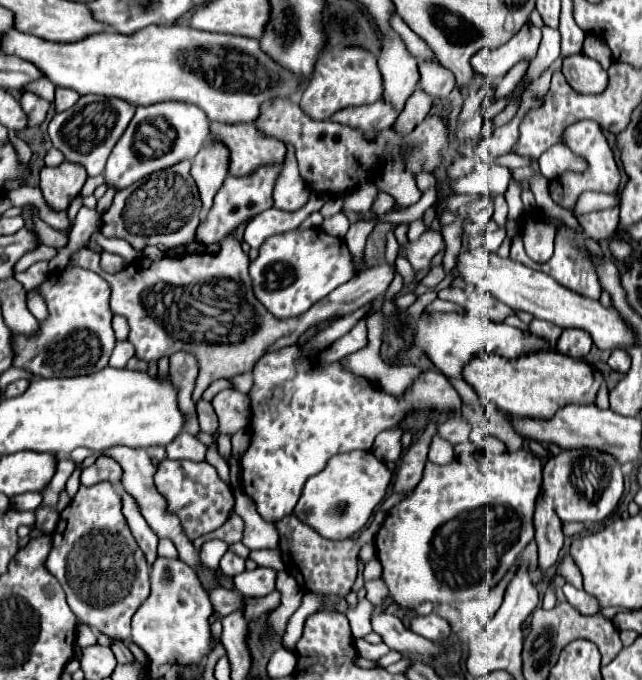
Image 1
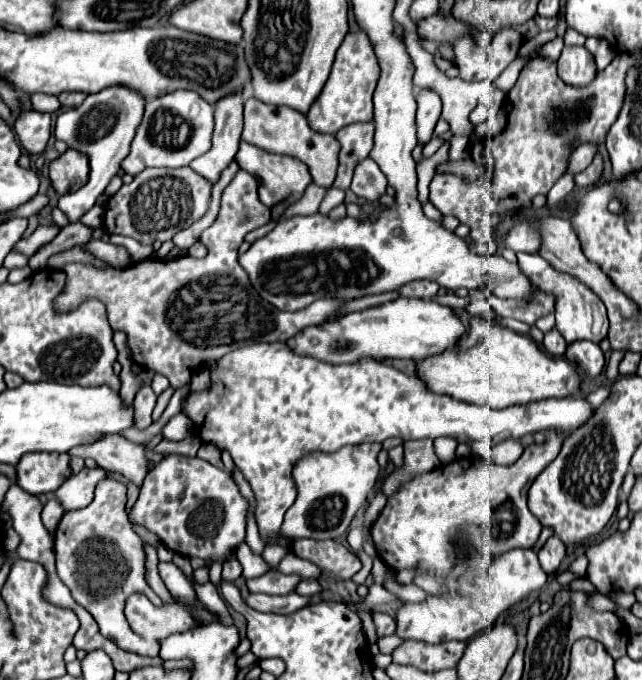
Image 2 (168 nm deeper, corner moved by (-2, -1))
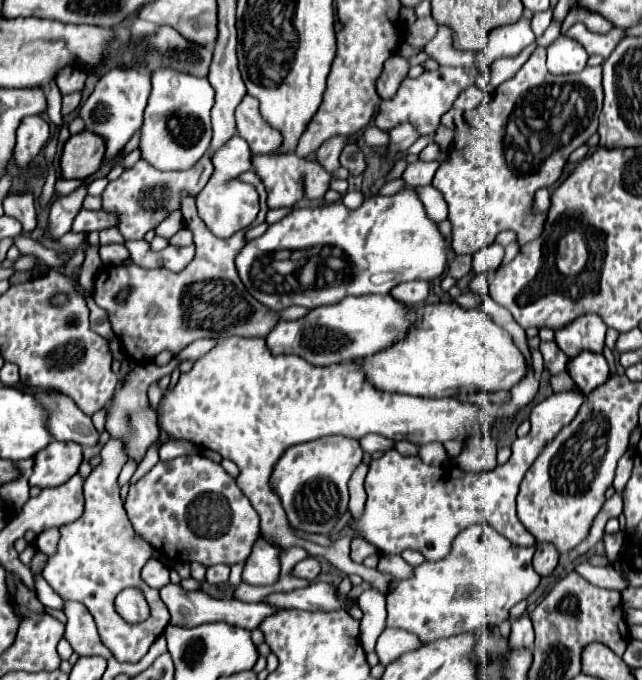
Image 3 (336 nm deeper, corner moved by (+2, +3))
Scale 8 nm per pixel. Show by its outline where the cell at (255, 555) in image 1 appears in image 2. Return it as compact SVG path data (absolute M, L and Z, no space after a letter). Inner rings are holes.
M357 444L345 446L337 452L311 452L303 456L293 468L293 482L297 488L297 500L287 510L283 522L283 534L287 538L313 538L313 540L335 540L343 536L359 512L359 508L367 502L379 480L379 464L377 454L381 444Z

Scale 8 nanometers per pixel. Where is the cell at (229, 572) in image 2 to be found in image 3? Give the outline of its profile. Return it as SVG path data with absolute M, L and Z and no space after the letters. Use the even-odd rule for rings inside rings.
M217 564L217 566L207 568L205 580L209 584L223 584L223 582L227 582L227 578L229 578L229 566L227 564Z

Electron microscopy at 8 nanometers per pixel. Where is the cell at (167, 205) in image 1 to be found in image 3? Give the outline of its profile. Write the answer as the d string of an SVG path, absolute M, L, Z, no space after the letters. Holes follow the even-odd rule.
M203 156L193 168L185 172L175 172L175 170L161 172L145 164L145 160L139 160L131 170L125 170L115 182L109 182L109 186L101 196L103 210L119 218L117 228L125 240L143 240L143 236L149 230L157 228L171 212L181 210L183 194L197 198L199 192L205 188L211 172L213 172L213 164L207 156Z

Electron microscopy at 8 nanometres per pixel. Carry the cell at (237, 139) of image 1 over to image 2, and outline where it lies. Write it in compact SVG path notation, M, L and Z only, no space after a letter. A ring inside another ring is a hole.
M241 142L239 152L237 152L237 162L239 162L241 170L247 170L249 174L253 174L259 180L259 198L269 208L283 202L291 194L301 194L303 196L305 188L313 182L308 167L301 161L291 158L291 156L265 152L265 150L261 150L257 146L251 146L247 142Z

